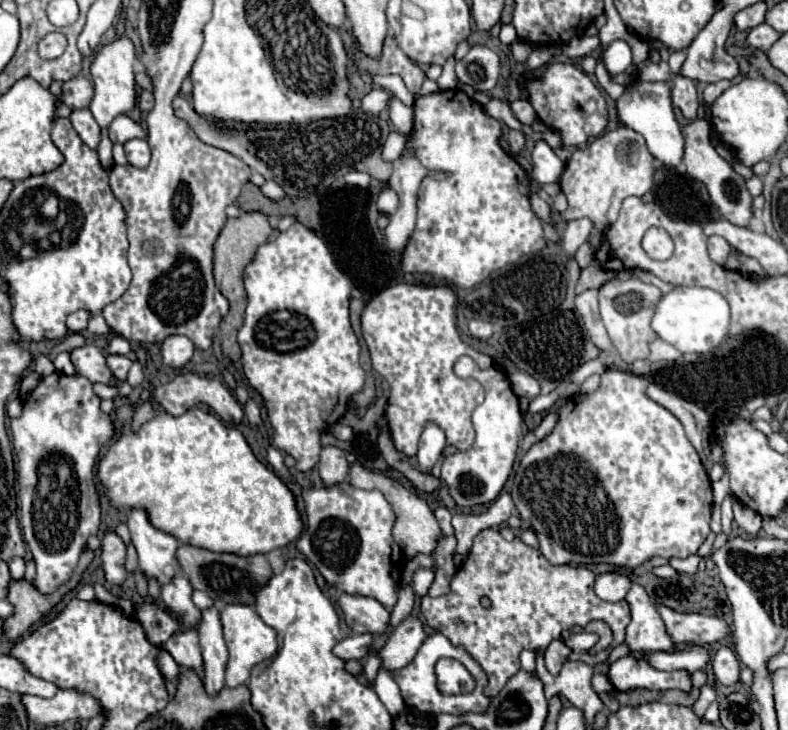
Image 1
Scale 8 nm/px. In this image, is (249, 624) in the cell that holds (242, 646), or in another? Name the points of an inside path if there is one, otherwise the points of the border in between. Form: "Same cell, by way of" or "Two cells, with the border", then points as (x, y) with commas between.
Same cell, by way of (240, 645)

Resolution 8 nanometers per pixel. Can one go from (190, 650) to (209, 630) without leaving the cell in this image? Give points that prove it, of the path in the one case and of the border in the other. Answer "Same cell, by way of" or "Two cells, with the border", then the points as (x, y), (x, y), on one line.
Two cells, with the border (197, 630), (203, 655), (203, 670), (205, 672), (205, 681), (203, 682)

